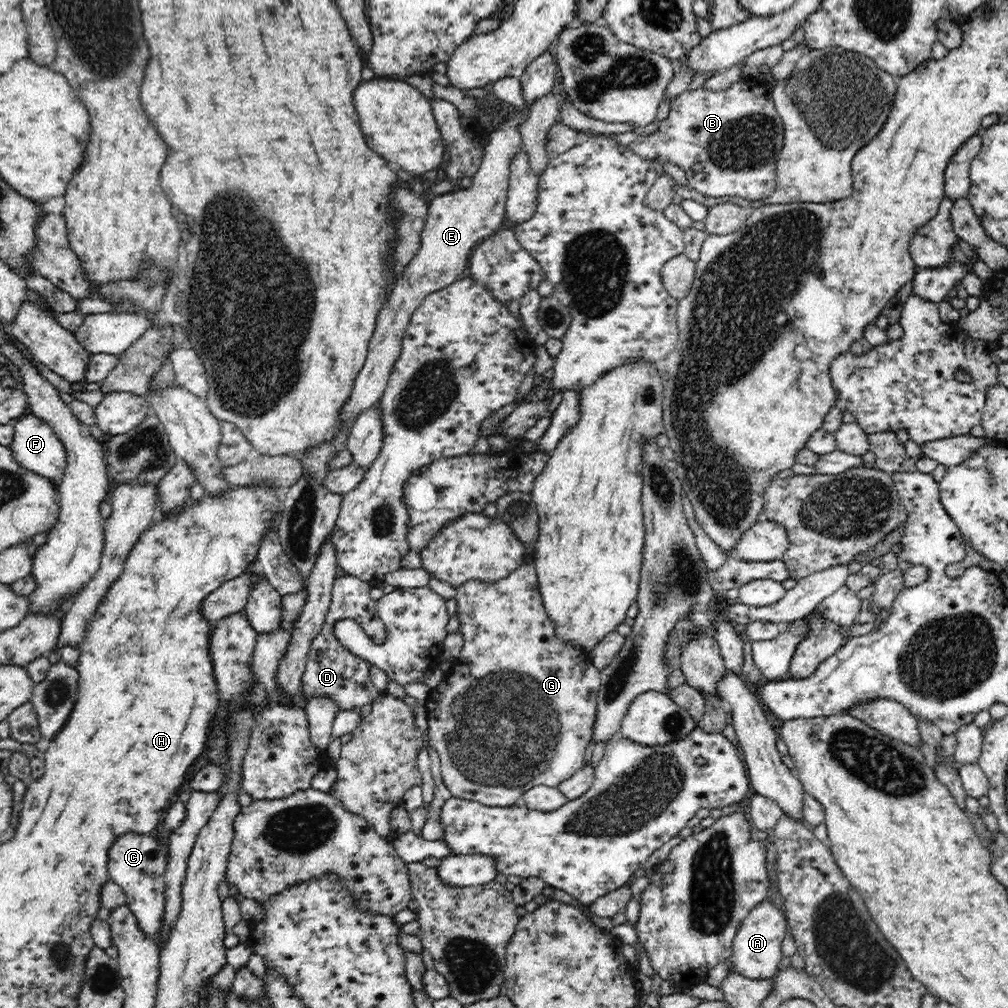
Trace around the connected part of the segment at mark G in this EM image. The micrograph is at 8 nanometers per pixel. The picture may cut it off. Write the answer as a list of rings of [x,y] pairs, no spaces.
[[[530,561],[519,566],[509,577],[495,583],[482,583],[482,581],[468,581],[457,588],[455,595],[457,614],[459,619],[458,633],[464,640],[460,657],[454,661],[452,670],[446,675],[443,683],[430,690],[429,698],[425,703],[428,716],[428,730],[426,740],[428,747],[432,747],[440,759],[441,778],[452,797],[476,801],[490,807],[512,806],[520,796],[534,788],[534,786],[558,787],[562,782],[578,774],[584,764],[584,751],[590,743],[592,728],[596,723],[598,691],[602,680],[600,671],[593,667],[589,656],[583,654],[570,643],[562,643],[554,635],[554,625],[550,617],[546,616],[536,569]]]

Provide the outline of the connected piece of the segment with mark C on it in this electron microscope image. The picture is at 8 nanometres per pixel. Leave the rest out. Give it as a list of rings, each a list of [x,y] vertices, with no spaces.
[[[126,833],[120,838],[117,838],[117,841],[111,846],[108,861],[110,878],[124,889],[127,896],[127,905],[134,914],[136,921],[138,921],[138,927],[142,929],[142,933],[148,939],[152,939],[154,943],[158,943],[158,947],[160,948],[162,948],[162,944],[159,944],[161,941],[159,940],[159,932],[163,923],[164,914],[166,914],[165,882],[163,878],[167,867],[167,857],[166,852],[158,848],[158,844],[152,835]]]

